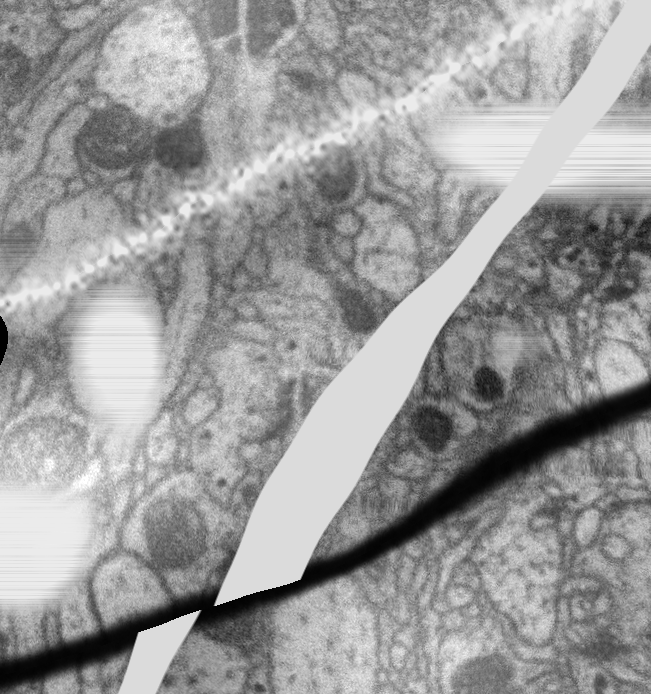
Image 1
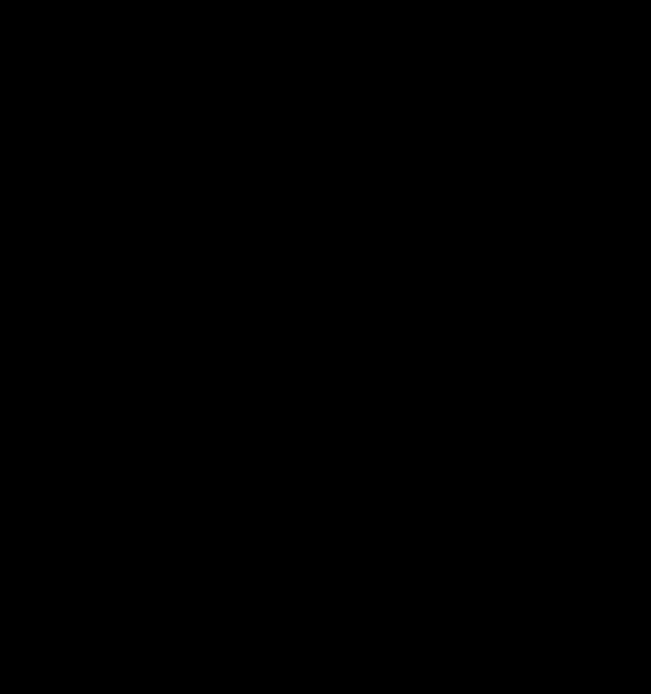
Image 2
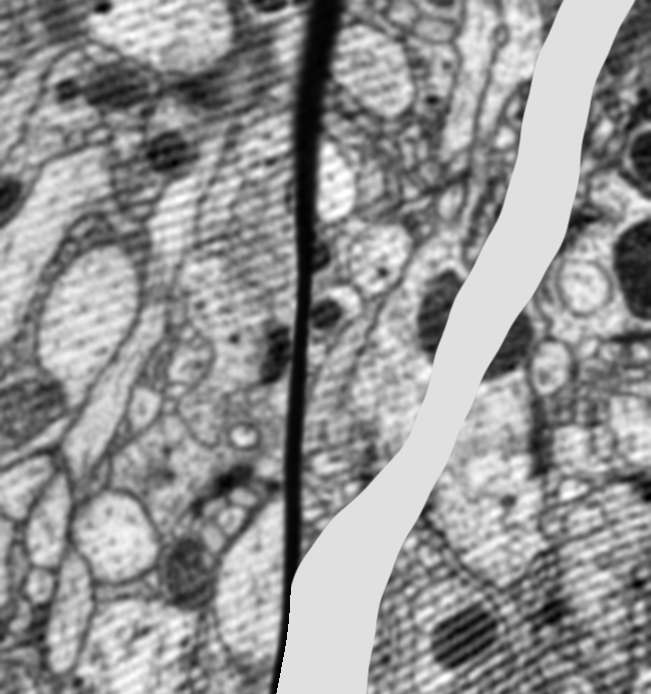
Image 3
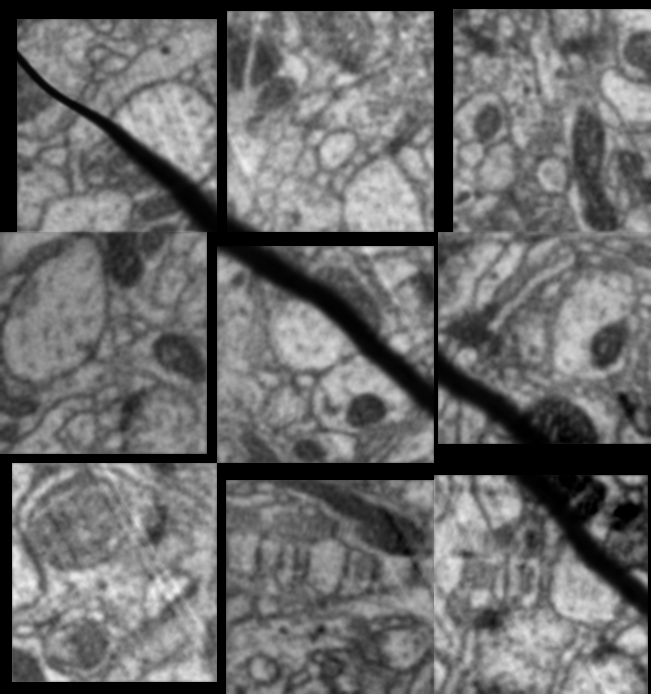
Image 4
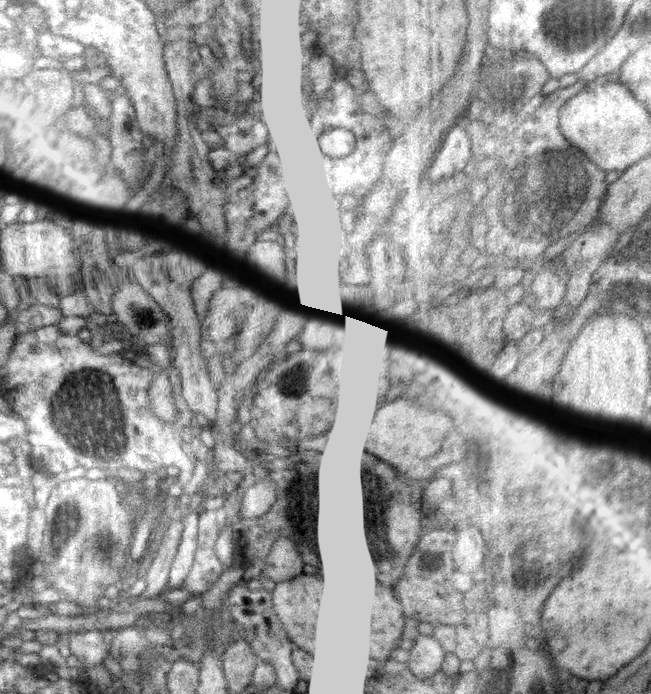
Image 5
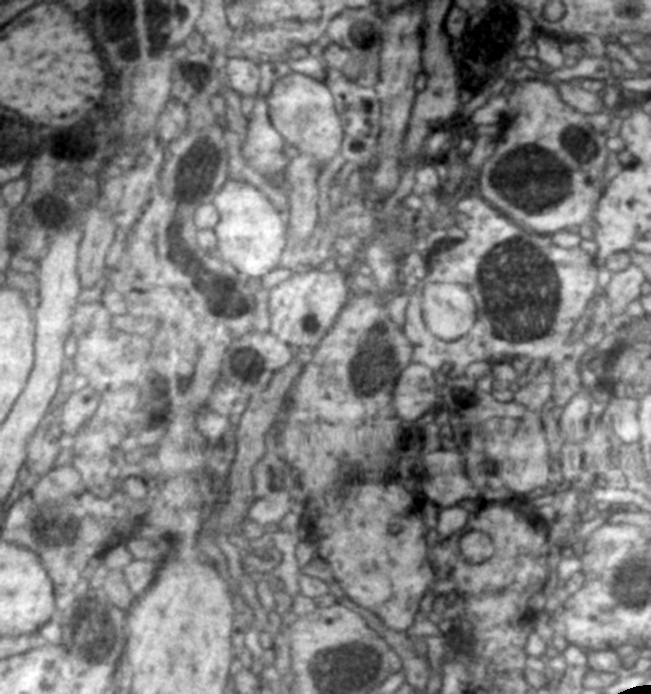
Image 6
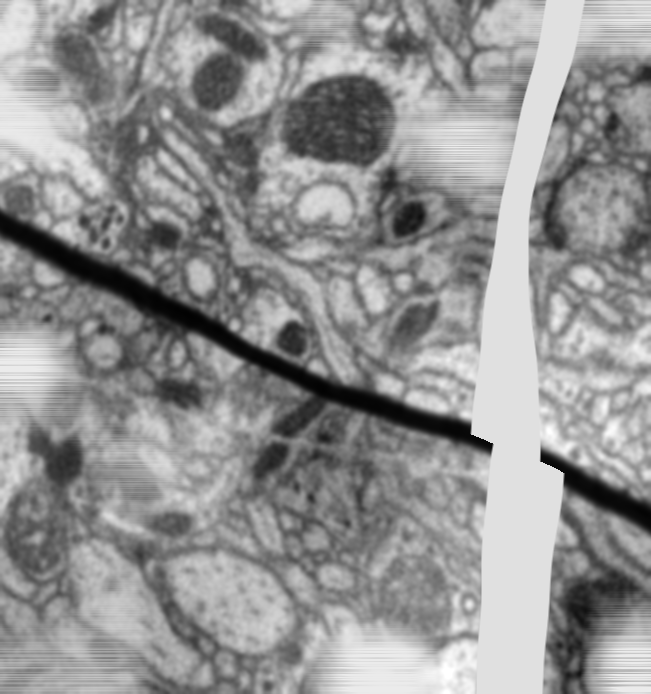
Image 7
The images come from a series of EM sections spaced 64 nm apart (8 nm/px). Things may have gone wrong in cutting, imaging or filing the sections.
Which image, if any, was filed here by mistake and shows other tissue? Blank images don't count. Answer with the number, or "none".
none

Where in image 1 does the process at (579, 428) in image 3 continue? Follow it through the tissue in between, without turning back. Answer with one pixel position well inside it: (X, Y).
(571, 468)

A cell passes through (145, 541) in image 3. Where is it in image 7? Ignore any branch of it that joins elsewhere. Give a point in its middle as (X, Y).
(459, 679)

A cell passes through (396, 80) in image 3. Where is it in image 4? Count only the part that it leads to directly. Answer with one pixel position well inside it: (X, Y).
(384, 213)

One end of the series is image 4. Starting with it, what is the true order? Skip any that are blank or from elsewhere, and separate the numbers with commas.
4, 5, 7, 1, 6, 3

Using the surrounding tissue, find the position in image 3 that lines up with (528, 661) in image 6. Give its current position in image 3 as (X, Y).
(629, 631)

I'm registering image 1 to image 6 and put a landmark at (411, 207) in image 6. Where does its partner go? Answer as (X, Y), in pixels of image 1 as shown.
(579, 250)

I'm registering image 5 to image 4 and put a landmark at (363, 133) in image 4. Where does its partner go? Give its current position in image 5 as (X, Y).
(407, 683)

